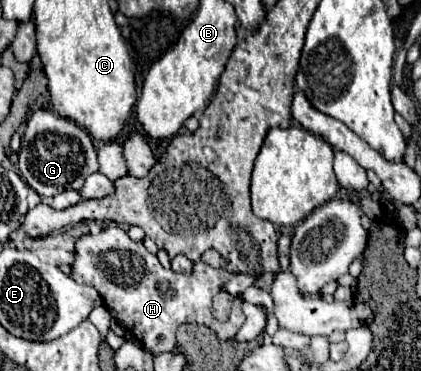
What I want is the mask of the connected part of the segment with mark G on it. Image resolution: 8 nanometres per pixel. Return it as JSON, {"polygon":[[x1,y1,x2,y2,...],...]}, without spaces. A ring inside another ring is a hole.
{"polygon":[[39,109,29,117,21,139,19,171,39,195,55,197,65,189,81,189,85,179,97,169,97,153,85,129,45,109]]}

